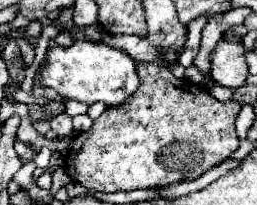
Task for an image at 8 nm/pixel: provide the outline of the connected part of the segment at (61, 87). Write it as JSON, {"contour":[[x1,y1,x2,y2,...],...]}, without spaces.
{"contour":[[75,41,69,49,59,49,57,45,47,51,47,65,43,69,43,85,53,87,63,99,75,99,85,105,93,103,105,103,107,107,121,107,133,93,139,89,139,77,137,77,137,65,135,61,115,47,109,47,105,43,91,43,91,41]]}

